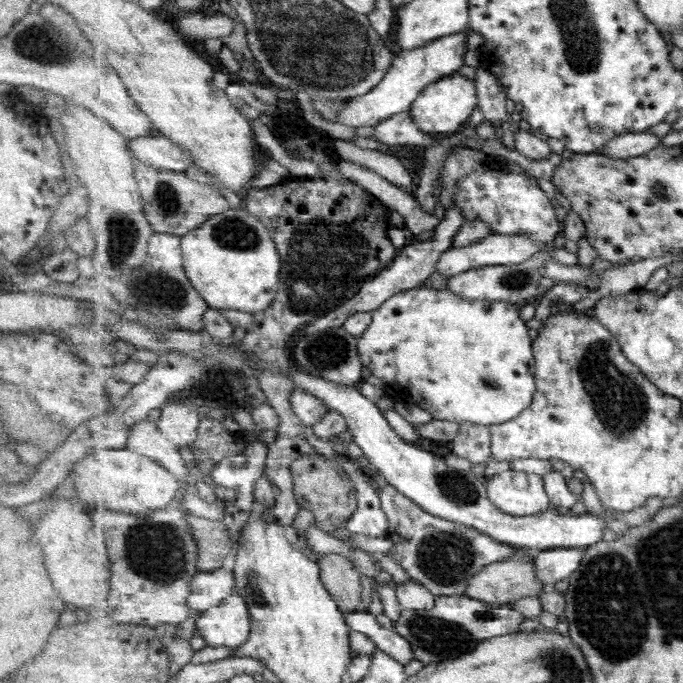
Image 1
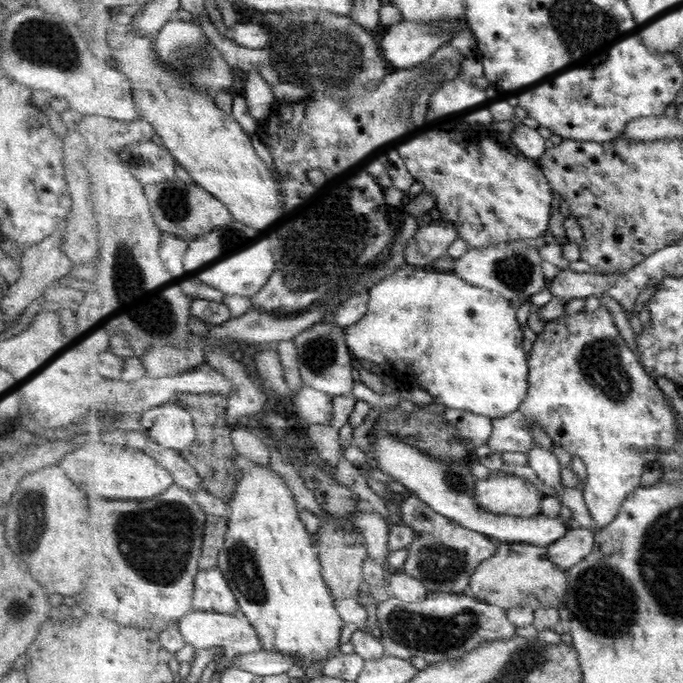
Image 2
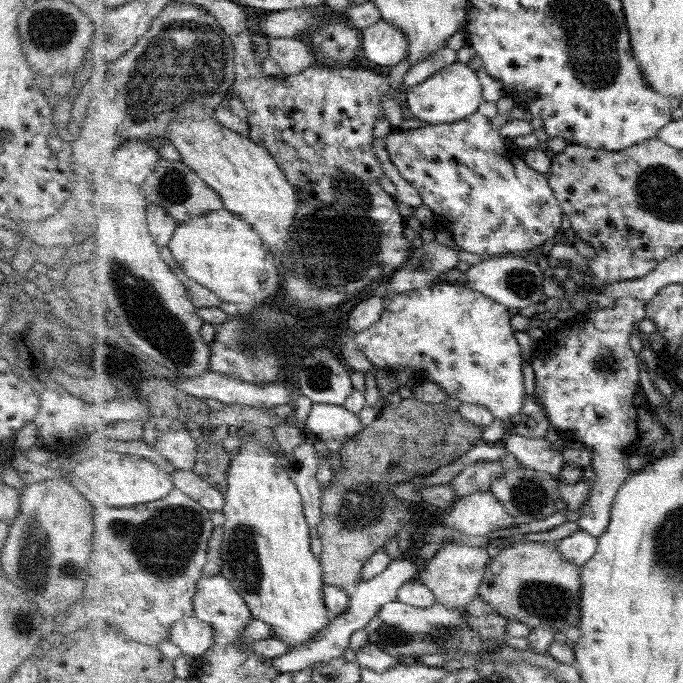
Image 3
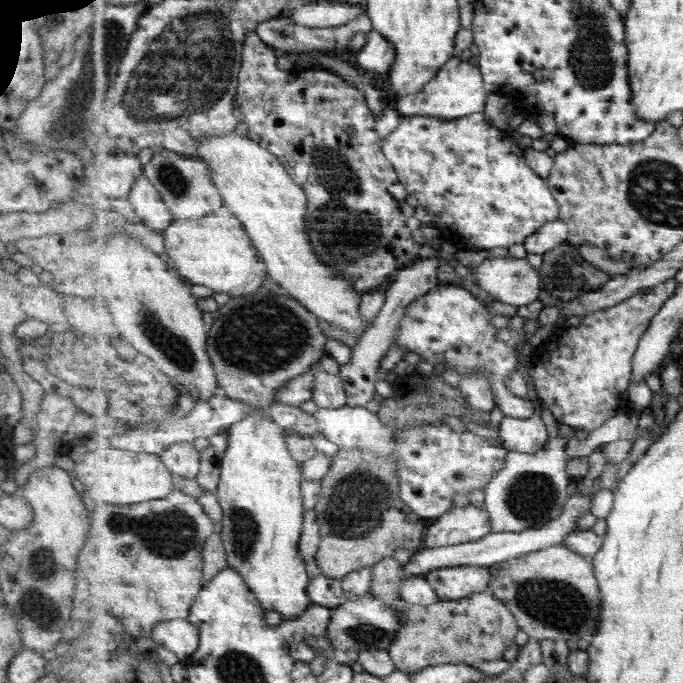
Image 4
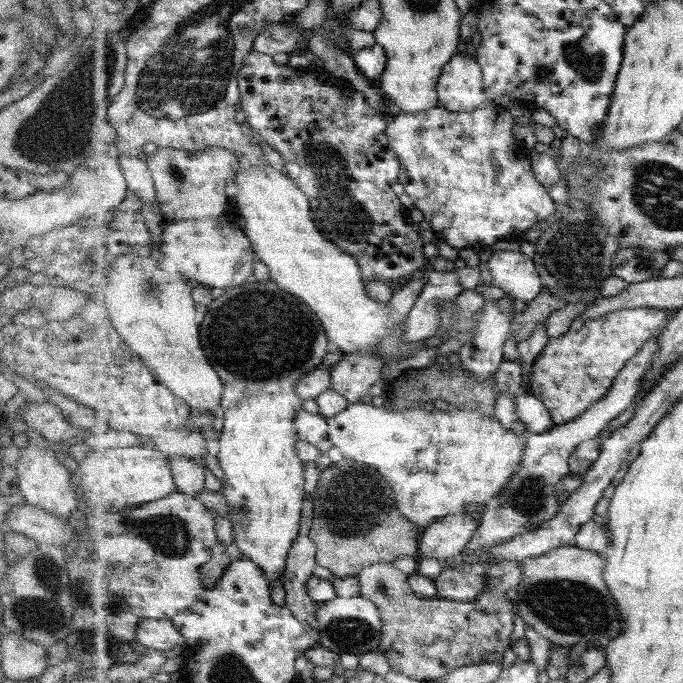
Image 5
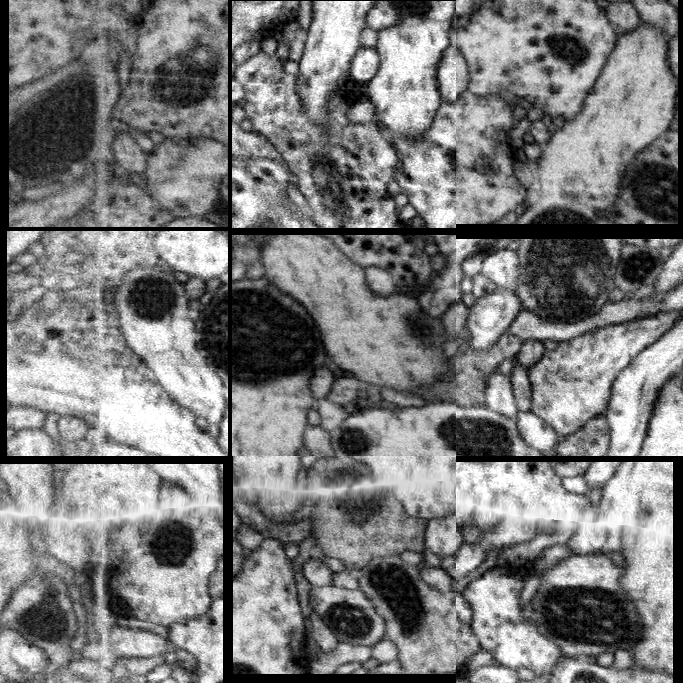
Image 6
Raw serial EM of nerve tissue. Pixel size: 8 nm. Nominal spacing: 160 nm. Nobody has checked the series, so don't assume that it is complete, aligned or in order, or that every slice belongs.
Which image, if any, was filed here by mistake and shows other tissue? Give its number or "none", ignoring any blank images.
none

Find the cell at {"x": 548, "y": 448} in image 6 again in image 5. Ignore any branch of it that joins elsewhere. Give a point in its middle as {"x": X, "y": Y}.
{"x": 533, "y": 414}

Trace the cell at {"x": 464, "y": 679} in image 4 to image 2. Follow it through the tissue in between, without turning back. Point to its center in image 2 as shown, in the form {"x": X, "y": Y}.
{"x": 381, "y": 678}

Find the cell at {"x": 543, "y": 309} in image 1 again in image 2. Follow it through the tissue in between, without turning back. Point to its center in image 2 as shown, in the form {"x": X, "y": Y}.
{"x": 682, "y": 260}

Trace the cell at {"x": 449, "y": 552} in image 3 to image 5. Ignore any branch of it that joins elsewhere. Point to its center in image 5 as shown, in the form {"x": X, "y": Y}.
{"x": 453, "y": 586}

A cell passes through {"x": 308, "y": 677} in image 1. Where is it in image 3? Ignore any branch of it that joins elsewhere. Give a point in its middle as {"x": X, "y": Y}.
{"x": 267, "y": 555}

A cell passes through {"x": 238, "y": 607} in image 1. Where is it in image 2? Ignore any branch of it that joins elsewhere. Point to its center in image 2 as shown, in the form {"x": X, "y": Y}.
{"x": 203, "y": 630}

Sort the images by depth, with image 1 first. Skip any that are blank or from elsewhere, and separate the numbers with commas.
1, 2, 3, 4, 5, 6

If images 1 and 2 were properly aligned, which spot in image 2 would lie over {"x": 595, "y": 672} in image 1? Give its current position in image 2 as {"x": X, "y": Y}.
{"x": 594, "y": 670}

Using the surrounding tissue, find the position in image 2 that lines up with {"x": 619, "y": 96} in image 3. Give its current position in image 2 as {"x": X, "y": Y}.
{"x": 612, "y": 84}

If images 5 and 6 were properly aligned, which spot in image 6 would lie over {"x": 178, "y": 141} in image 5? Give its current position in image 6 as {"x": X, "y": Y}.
{"x": 179, "y": 139}

